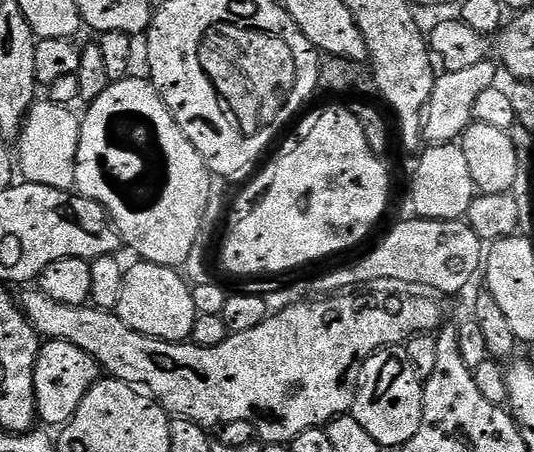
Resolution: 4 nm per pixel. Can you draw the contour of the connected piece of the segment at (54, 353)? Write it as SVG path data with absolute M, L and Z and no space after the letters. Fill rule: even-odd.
M49 339L41 346L38 361L34 369L34 393L36 394L36 414L41 424L49 428L63 428L70 422L82 397L101 378L102 368L90 353L78 349L78 345L70 345L64 339Z

